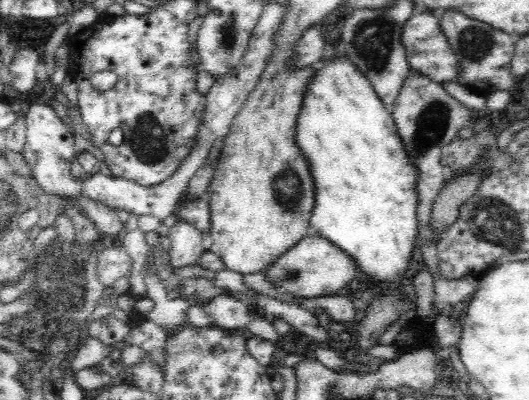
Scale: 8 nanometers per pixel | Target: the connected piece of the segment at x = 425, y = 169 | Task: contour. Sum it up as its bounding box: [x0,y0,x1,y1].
[392,73,470,240]

